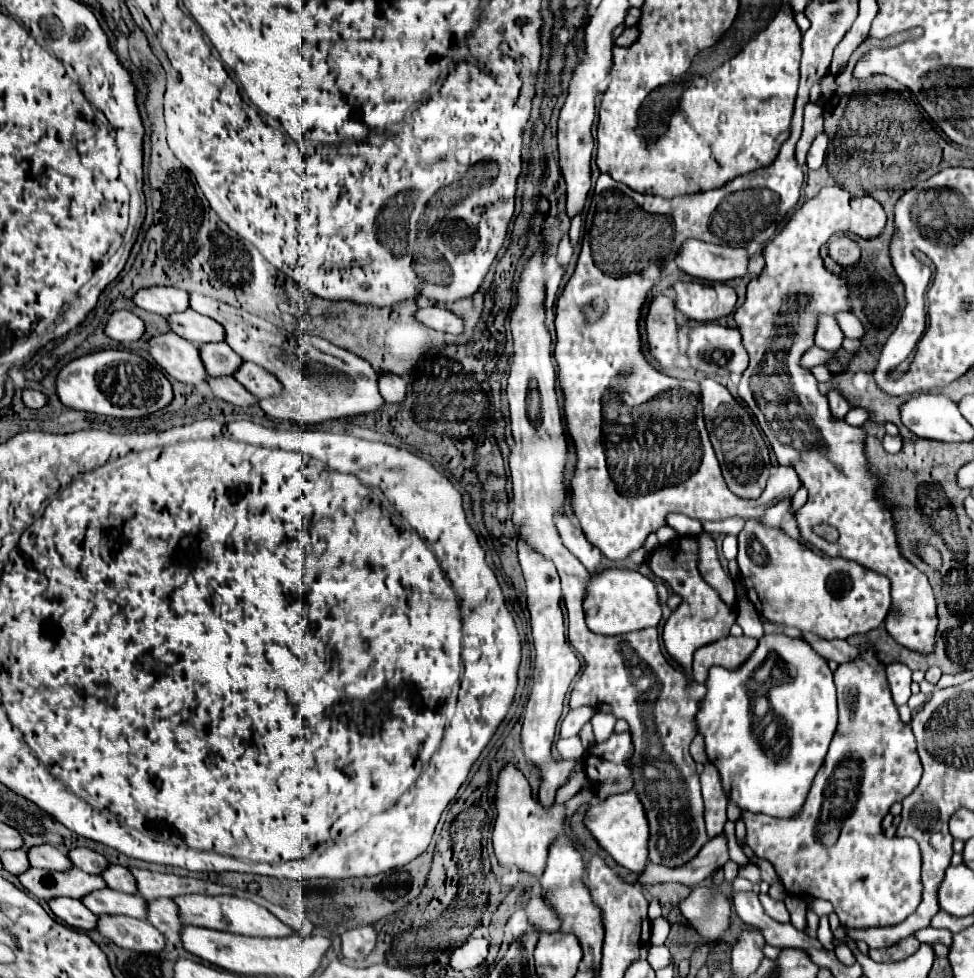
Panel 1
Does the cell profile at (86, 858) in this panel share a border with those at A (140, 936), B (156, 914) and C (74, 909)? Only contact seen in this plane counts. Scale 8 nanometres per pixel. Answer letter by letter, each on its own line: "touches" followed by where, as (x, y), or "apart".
A: apart
B: apart
C: apart

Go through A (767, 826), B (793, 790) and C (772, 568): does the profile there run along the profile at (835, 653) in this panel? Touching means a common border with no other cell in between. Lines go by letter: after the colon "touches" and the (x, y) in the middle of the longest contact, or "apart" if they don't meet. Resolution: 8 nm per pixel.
A: touches (851, 658)
B: touches (812, 649)
C: touches (822, 637)

